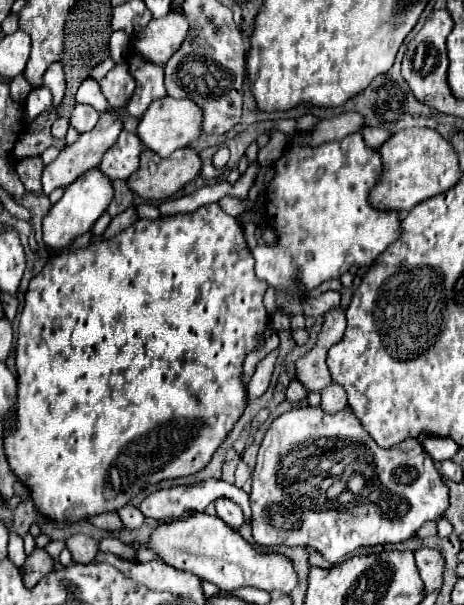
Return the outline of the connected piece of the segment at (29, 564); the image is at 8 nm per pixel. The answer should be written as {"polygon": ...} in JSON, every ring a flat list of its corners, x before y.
{"polygon":[[36,548,24,562,22,576,24,576,24,584,28,588,34,586,34,582,38,582,38,578,44,578,48,572,52,572,54,568,54,560,52,556,44,550,44,548]]}

